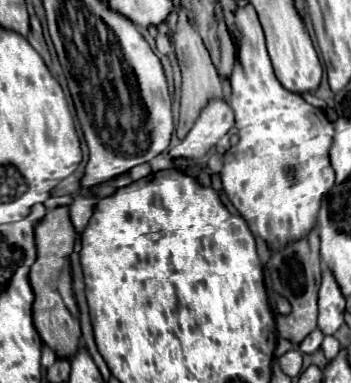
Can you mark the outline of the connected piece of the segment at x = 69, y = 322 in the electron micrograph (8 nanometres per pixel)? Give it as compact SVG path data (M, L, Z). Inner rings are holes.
M58 207L54 211L48 211L46 217L36 227L36 243L38 243L38 259L30 269L30 285L36 295L34 299L34 327L40 333L46 347L50 347L58 359L72 359L78 353L80 347L80 325L78 321L68 313L68 309L62 303L62 297L56 289L56 281L60 275L60 269L68 263L68 255L74 249L74 229L68 217L68 207Z

